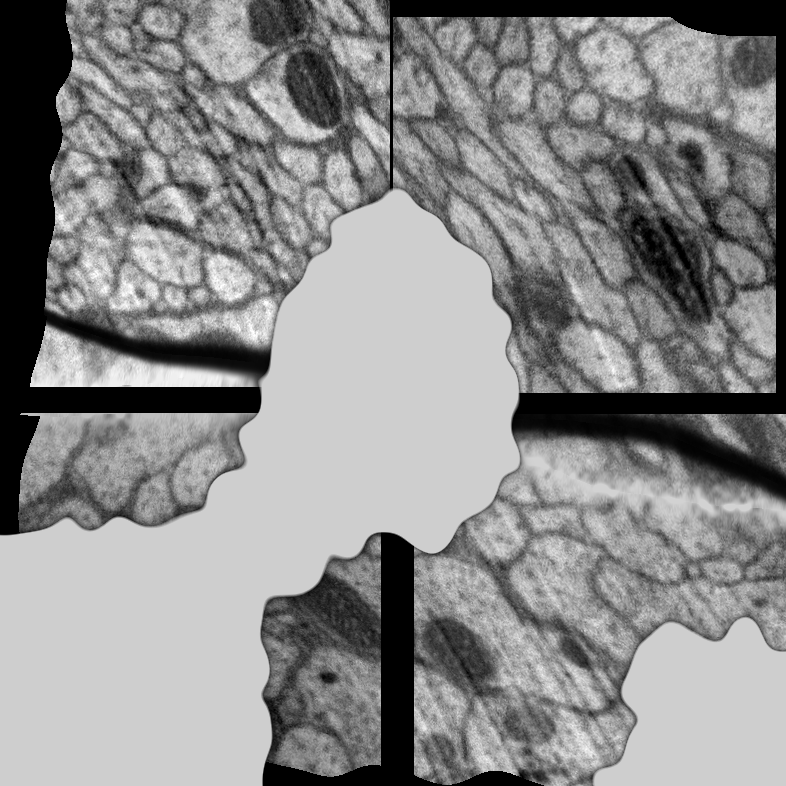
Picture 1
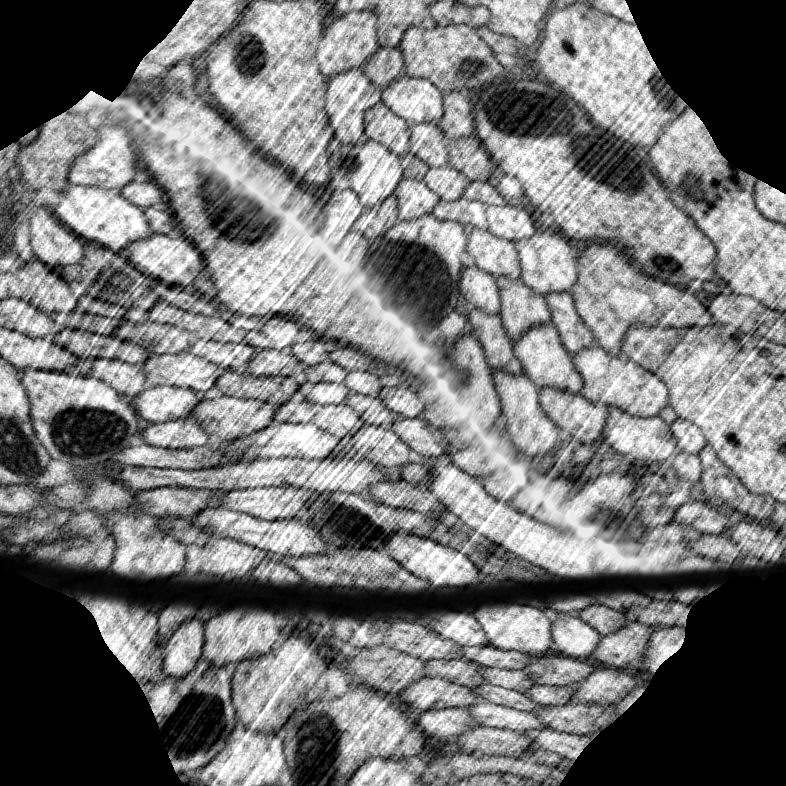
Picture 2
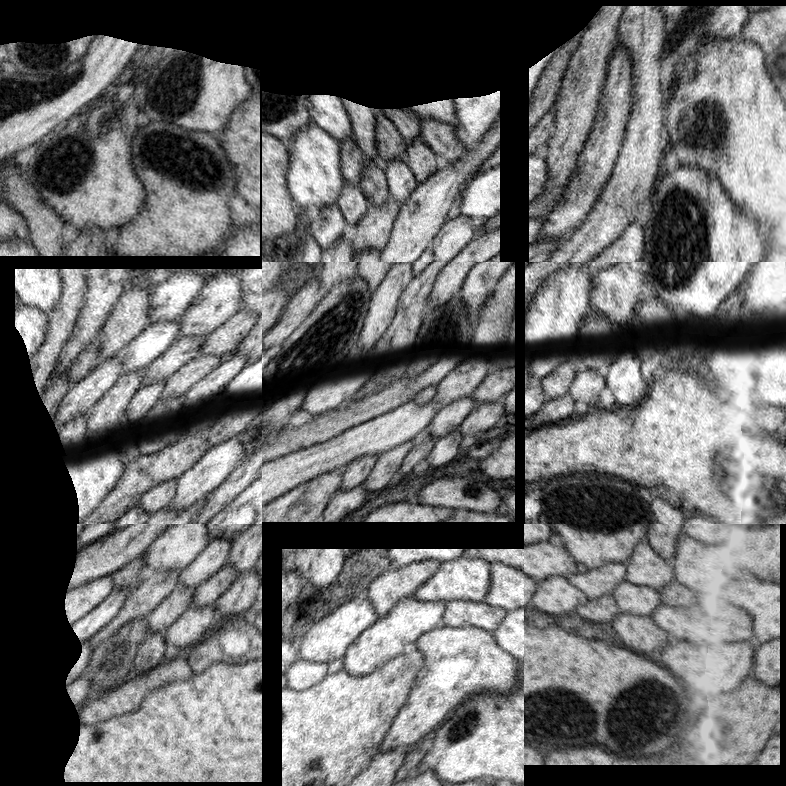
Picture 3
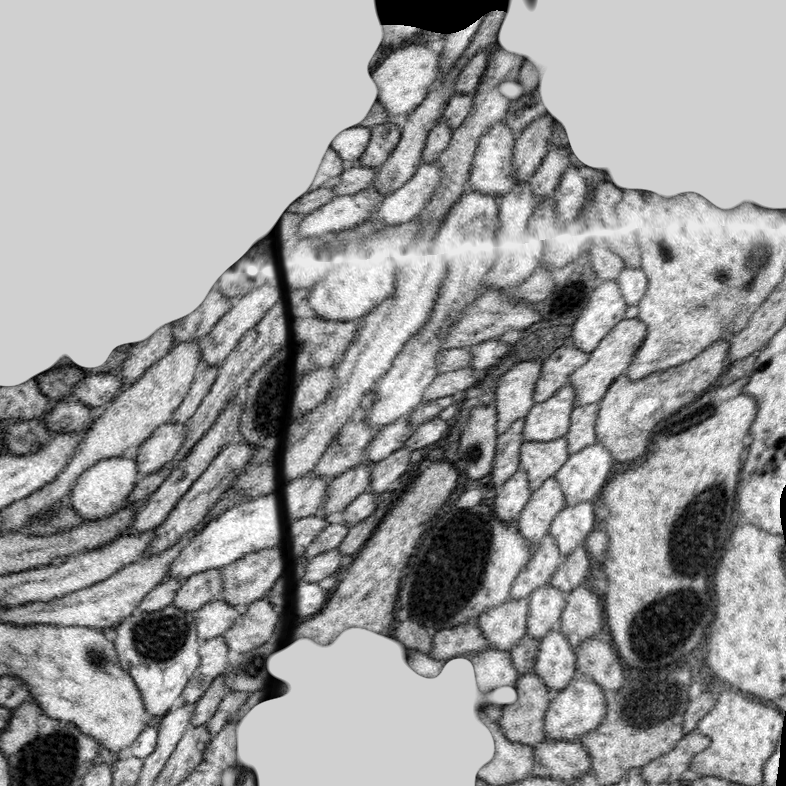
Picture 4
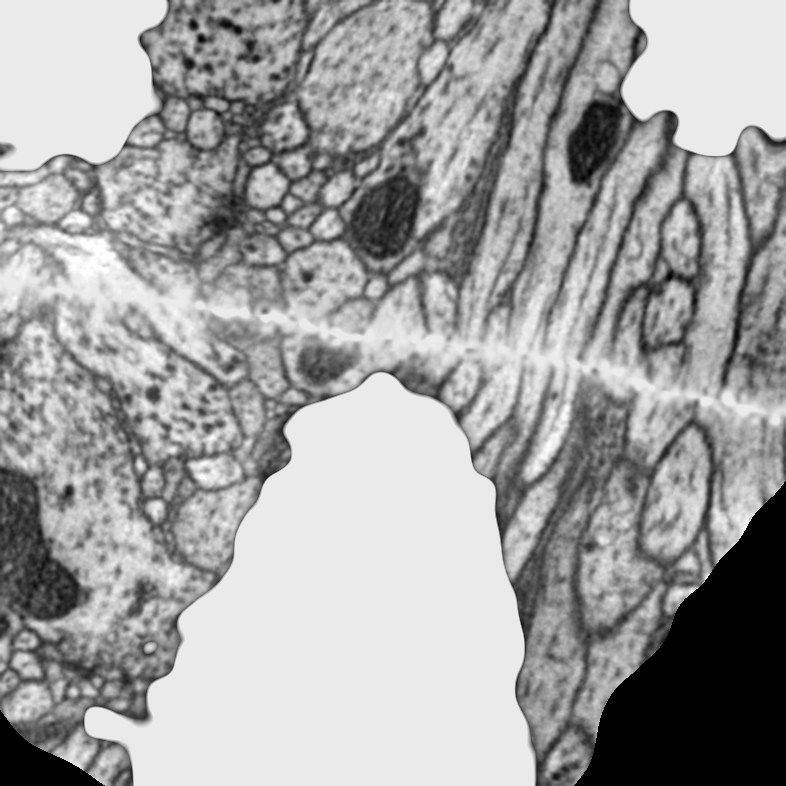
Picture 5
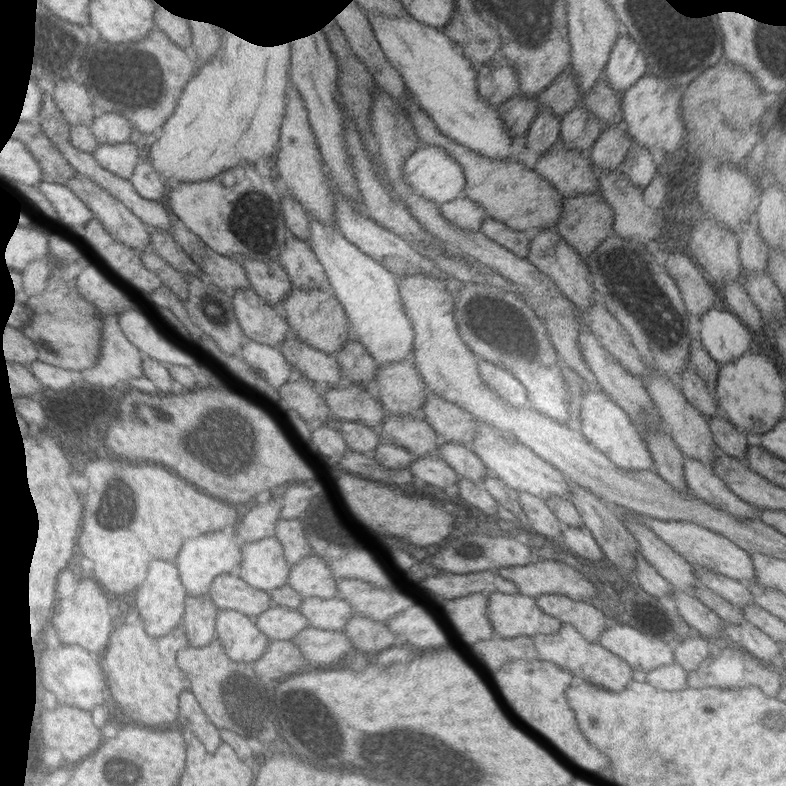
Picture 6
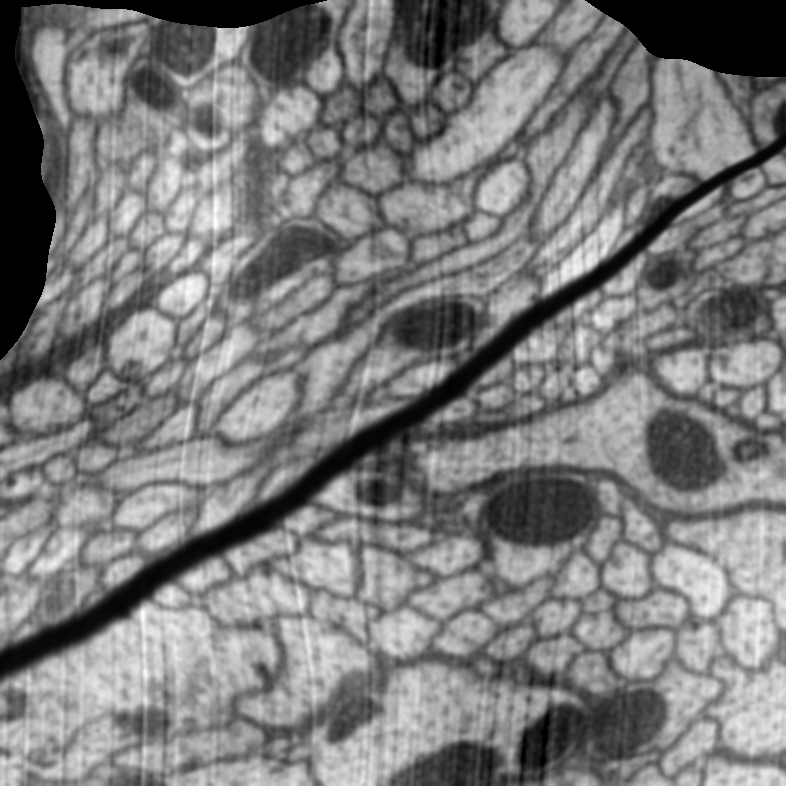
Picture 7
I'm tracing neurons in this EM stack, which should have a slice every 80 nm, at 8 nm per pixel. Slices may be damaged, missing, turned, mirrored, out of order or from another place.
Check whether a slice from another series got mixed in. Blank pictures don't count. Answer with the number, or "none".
5

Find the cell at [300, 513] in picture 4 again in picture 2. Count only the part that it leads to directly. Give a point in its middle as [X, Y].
[341, 420]

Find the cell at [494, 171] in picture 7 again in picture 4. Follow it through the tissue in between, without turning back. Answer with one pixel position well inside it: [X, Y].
[100, 491]

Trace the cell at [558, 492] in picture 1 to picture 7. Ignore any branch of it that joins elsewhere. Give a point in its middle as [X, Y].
[325, 567]

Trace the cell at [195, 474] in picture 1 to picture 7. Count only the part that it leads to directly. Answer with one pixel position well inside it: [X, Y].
[697, 577]

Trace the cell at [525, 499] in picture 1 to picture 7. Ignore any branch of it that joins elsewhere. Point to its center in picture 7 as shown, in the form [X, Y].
[385, 576]

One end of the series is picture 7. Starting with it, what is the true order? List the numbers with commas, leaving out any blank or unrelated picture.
7, 6, 4, 3, 2, 1

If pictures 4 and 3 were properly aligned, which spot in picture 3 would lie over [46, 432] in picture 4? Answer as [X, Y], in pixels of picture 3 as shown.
[424, 138]

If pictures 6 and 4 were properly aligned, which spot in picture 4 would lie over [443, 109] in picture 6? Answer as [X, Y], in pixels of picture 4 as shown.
[28, 476]

